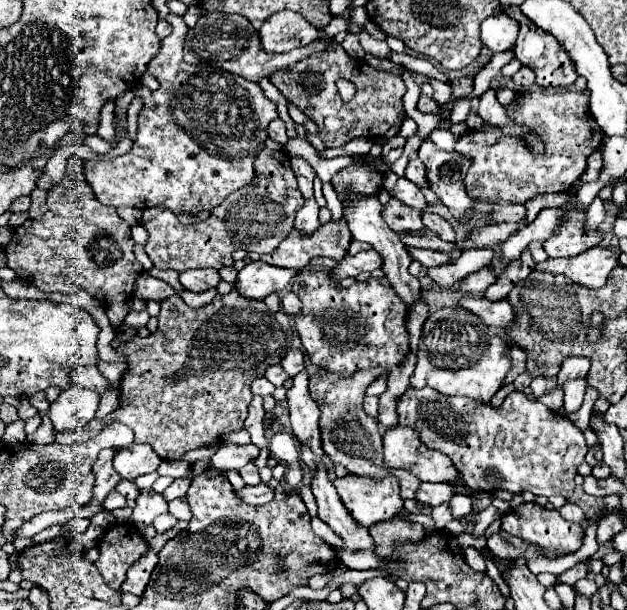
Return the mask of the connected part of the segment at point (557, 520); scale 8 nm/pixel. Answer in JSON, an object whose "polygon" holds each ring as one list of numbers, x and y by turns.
{"polygon":[[521,503,519,507,511,509,503,519,501,519,501,529,507,531,513,537,523,539,529,545,535,545,537,549,543,551,545,557,557,557,557,555,567,555,575,553,583,545,583,527,579,523,565,521,555,509,549,511,537,503]]}

